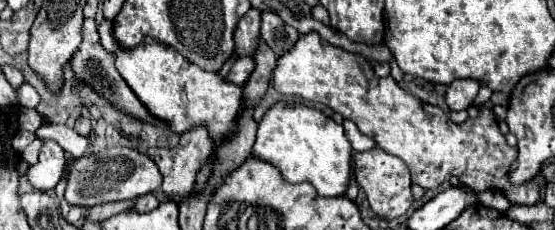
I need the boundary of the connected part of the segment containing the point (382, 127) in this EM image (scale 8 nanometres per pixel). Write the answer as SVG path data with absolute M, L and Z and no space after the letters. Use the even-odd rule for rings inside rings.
M315 31L303 35L277 59L273 87L283 95L297 95L307 101L323 103L345 119L351 119L359 131L373 137L383 151L403 159L411 171L411 181L423 189L437 189L437 185L449 181L449 177L459 177L461 183L471 189L475 187L475 191L501 189L513 205L535 205L539 201L539 187L533 181L519 187L509 185L507 173L517 159L517 149L507 145L491 109L481 109L477 119L455 125L441 107L423 103L405 93L393 77L379 79L371 63L365 63L361 55L347 53L331 43L323 45Z

